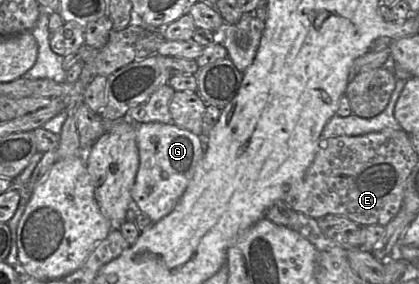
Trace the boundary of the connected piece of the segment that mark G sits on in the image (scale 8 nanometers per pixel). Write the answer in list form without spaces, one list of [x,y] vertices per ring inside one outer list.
[[[151,122],[135,125],[139,167],[131,190],[133,204],[149,216],[152,223],[169,215],[192,180],[203,157],[203,137],[172,124]]]

